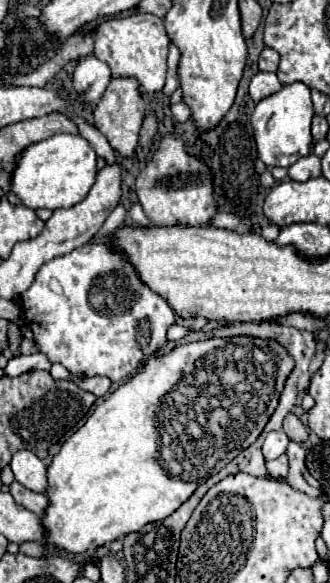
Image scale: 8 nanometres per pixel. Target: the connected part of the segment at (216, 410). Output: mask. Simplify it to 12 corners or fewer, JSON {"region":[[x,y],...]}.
{"region":[[250,336],[146,360],[48,466],[48,546],[96,550],[202,484],[158,460],[164,396],[200,376],[222,470],[294,358]]}

